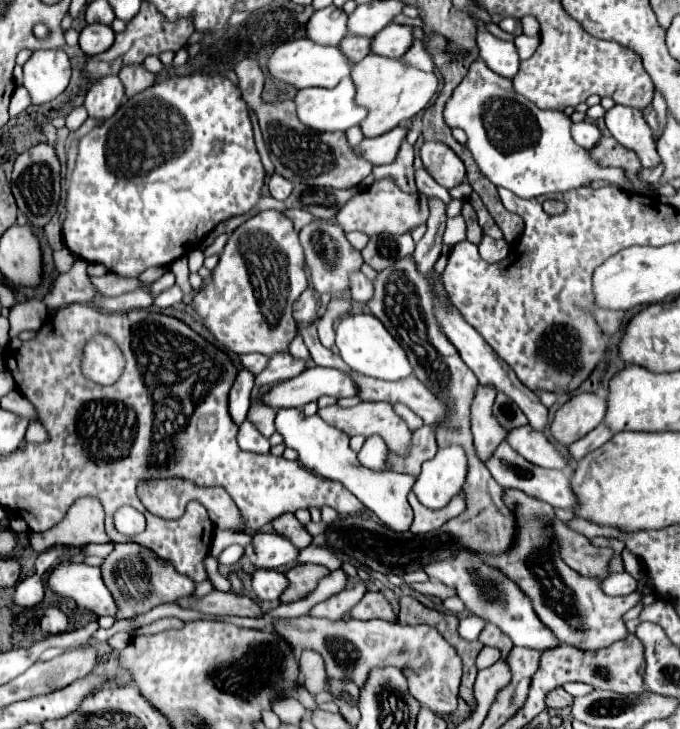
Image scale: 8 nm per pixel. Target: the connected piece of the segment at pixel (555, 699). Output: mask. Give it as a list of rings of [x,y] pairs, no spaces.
[[[562,687],[554,688],[545,700],[548,708],[562,708],[562,706],[570,706],[572,704],[572,696],[568,692],[564,692]]]

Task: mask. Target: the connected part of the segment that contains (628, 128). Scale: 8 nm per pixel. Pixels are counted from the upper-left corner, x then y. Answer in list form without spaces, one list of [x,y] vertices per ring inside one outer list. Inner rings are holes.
[[[616,104],[606,112],[606,128],[626,148],[634,150],[642,162],[642,168],[660,164],[656,144],[650,126],[644,122],[642,110]]]

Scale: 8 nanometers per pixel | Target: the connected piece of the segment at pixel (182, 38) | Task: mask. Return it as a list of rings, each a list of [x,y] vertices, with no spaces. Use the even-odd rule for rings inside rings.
[[[142,2],[140,12],[136,14],[136,18],[128,20],[126,22],[126,30],[120,32],[120,34],[116,34],[116,42],[112,44],[112,48],[108,48],[106,52],[96,54],[96,56],[92,56],[88,60],[88,64],[86,64],[86,76],[90,80],[98,80],[98,78],[106,76],[108,72],[116,72],[118,74],[124,64],[128,64],[128,66],[130,64],[142,64],[148,54],[156,54],[158,56],[164,50],[176,52],[176,50],[180,50],[188,42],[188,38],[192,36],[192,32],[194,32],[192,30],[192,22],[168,22],[156,10],[156,6],[152,6],[152,2]]]

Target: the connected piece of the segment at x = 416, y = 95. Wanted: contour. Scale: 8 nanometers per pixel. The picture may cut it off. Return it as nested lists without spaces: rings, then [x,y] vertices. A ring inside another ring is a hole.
[[[368,54],[368,58],[354,64],[350,78],[356,86],[356,104],[368,110],[368,116],[364,122],[360,122],[360,130],[366,138],[390,132],[392,128],[410,120],[428,106],[430,98],[438,90],[438,78],[434,72],[422,72],[418,68],[406,66],[402,60],[382,58],[374,54]]]

